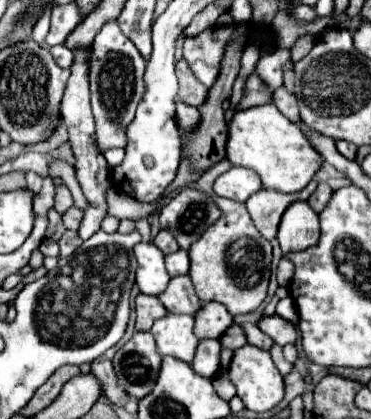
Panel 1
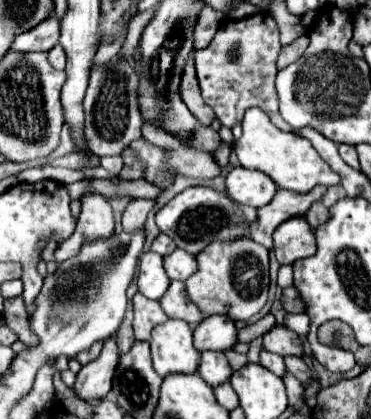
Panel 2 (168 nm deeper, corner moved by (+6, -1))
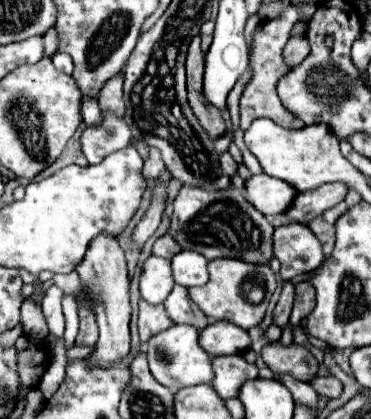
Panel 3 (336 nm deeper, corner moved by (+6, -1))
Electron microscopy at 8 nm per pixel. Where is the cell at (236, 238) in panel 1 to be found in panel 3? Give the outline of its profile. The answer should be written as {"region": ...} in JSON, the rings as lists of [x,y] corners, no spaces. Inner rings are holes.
{"region":[[[218,258],[218,260],[208,262],[208,272],[210,272],[210,280],[206,286],[188,288],[190,298],[198,304],[198,308],[210,320],[228,320],[244,330],[258,326],[266,314],[270,296],[276,288],[276,276],[270,270],[270,266],[254,266],[254,264],[242,262],[242,260],[234,260],[234,258]],[[252,284],[258,284],[264,290],[264,300],[260,304],[252,304],[248,300],[248,290],[252,288]]]}

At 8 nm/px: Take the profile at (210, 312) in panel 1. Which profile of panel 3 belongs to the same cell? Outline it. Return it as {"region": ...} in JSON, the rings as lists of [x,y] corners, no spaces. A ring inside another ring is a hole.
{"region":[[[212,322],[208,324],[200,334],[200,346],[210,356],[230,356],[230,354],[242,354],[250,348],[250,336],[240,326],[234,326],[232,322]]]}

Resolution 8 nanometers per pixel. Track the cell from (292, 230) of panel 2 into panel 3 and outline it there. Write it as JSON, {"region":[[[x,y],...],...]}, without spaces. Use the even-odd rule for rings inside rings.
{"region":[[[292,222],[274,230],[274,254],[280,260],[282,280],[312,272],[324,260],[322,244],[306,224]]]}

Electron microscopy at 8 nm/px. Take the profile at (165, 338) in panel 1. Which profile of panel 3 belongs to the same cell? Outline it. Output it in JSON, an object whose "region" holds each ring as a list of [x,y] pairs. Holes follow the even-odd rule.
{"region":[[[178,326],[152,336],[146,344],[146,356],[152,376],[172,392],[196,386],[196,384],[210,384],[212,382],[212,358],[200,348],[198,344],[198,330],[194,326]]]}

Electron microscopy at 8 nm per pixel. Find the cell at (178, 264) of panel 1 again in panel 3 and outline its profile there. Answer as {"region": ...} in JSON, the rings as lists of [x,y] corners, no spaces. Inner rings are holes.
{"region":[[[182,250],[172,258],[172,270],[174,280],[180,286],[192,288],[192,286],[204,286],[208,282],[208,260],[202,254],[196,254],[192,250]]]}

